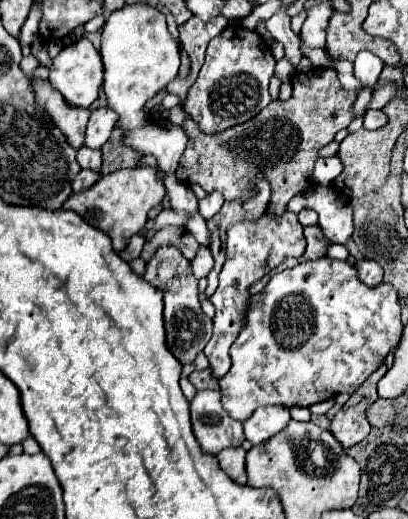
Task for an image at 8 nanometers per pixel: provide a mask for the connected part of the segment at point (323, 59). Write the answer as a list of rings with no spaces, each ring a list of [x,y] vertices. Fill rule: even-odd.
[[[303,43],[300,47],[303,57],[307,57],[316,68],[329,68],[330,56],[325,52],[324,48],[309,49]]]

